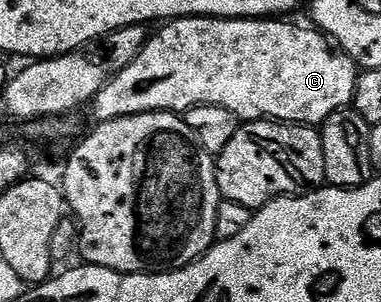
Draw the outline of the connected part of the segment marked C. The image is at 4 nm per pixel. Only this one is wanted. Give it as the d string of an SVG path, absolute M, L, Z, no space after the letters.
M177 18L160 25L159 31L148 37L143 50L113 81L105 84L101 92L97 92L93 99L96 119L108 122L114 118L123 118L127 114L154 114L156 112L186 112L194 106L220 106L233 112L236 118L243 122L258 122L260 120L274 120L284 124L321 124L334 110L348 109L355 101L355 89L359 83L360 67L349 55L336 52L333 43L326 34L318 29L306 30L303 26L294 26L291 20L260 20L258 18Z

